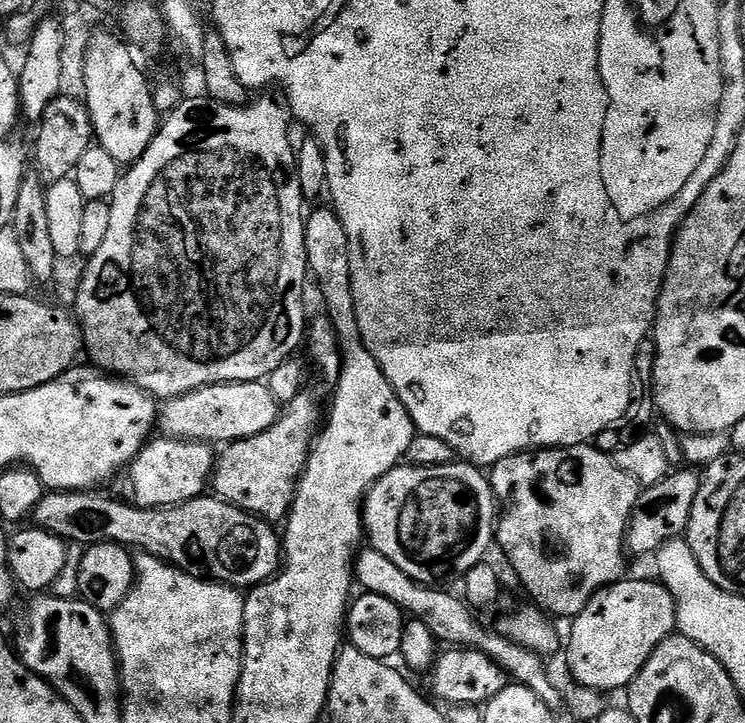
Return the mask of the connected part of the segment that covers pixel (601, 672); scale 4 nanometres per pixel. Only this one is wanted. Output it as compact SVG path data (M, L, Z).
M625 578L601 588L593 594L583 610L571 621L572 629L566 632L566 652L568 648L568 668L572 671L571 679L582 686L590 686L605 694L613 694L627 689L632 679L646 666L650 654L667 636L677 631L676 607L670 590L659 579L631 580Z

